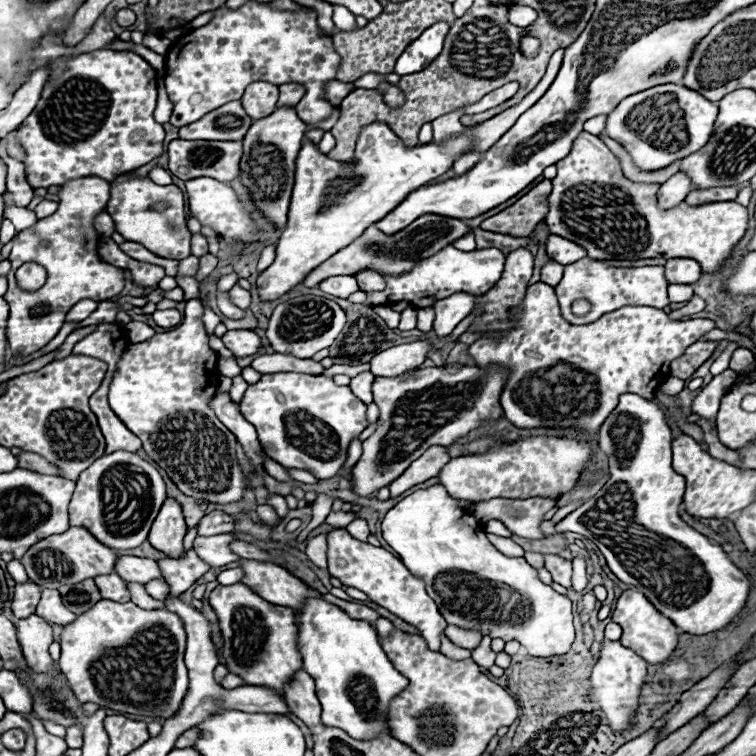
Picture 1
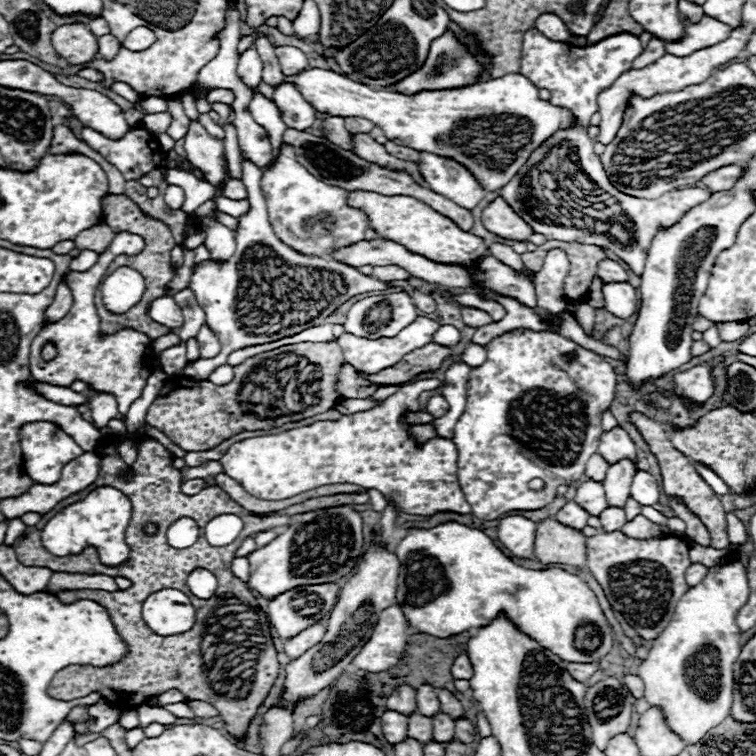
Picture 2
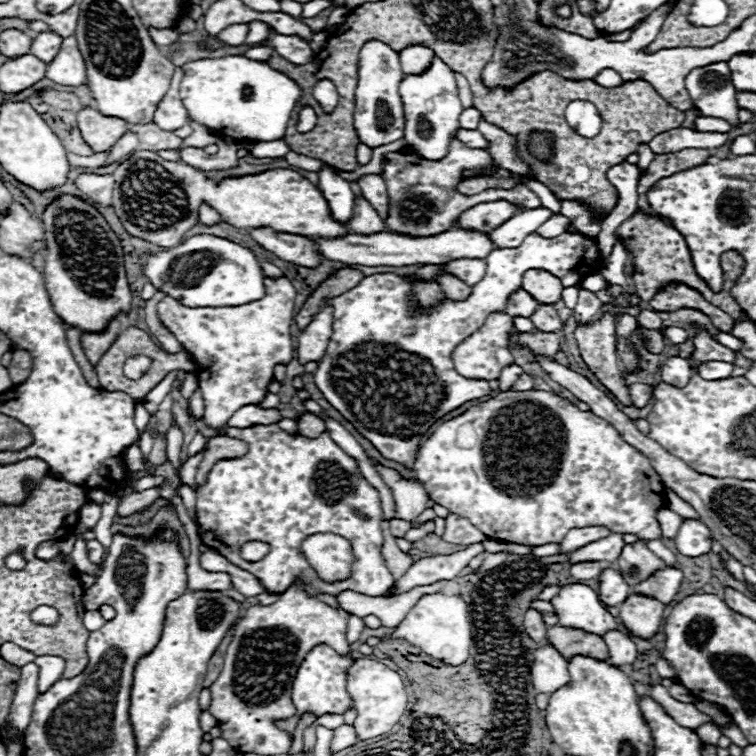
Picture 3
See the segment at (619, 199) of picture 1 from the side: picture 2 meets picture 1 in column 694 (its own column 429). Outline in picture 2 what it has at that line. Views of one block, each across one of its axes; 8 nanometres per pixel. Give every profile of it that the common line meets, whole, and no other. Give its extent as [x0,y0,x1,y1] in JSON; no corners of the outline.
[350,192,488,266]

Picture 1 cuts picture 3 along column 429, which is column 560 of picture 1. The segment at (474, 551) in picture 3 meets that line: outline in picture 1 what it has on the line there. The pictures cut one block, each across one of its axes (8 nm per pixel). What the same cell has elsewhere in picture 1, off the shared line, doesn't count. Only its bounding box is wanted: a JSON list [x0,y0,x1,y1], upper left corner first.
[546,554,572,588]

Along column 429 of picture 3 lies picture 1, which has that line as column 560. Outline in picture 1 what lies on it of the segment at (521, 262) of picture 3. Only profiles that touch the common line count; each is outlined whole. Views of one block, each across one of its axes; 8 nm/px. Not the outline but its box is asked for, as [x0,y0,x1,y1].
[468,282,716,456]

